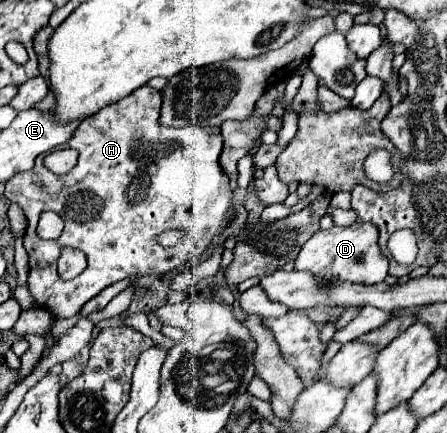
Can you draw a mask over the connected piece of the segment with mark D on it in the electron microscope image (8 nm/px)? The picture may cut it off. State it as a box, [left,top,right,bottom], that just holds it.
[295,224,389,284]

